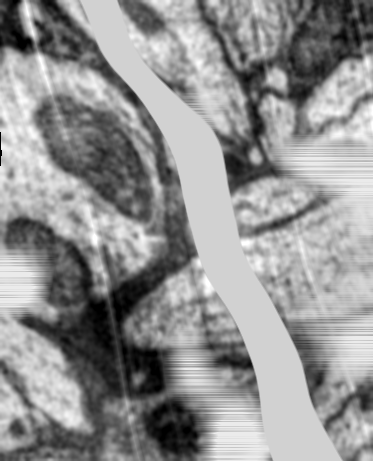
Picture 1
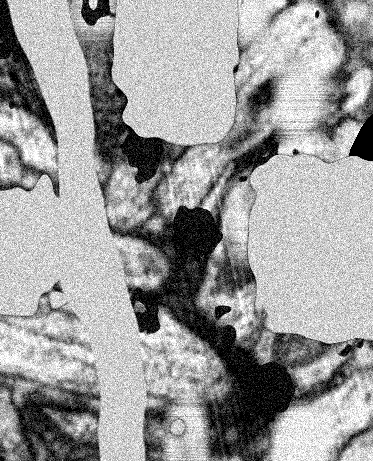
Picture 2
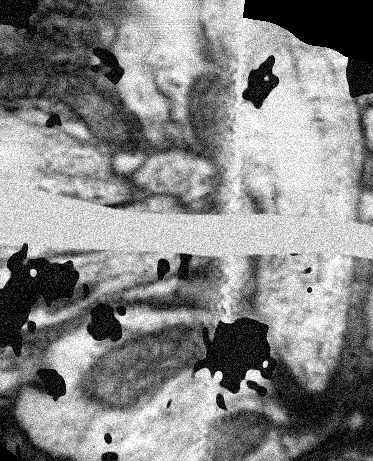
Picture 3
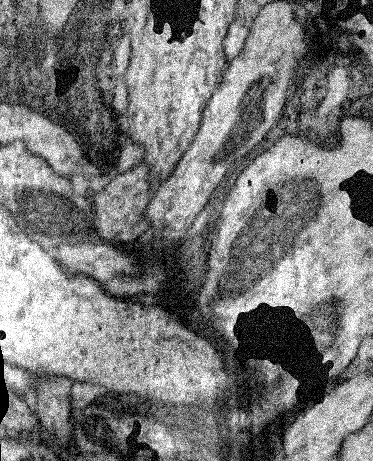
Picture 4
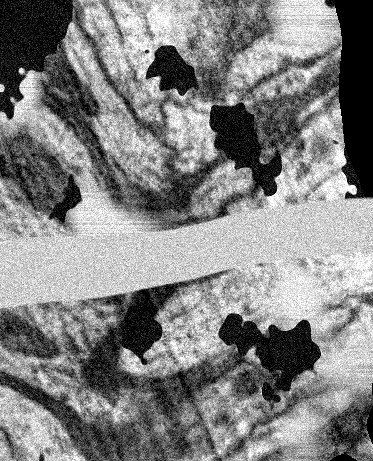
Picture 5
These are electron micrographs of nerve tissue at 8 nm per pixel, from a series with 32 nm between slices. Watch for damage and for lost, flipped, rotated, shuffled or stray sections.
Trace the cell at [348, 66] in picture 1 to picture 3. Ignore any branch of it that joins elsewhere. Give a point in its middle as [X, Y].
[136, 36]

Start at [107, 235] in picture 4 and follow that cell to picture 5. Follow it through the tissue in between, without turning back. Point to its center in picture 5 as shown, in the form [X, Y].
[195, 138]

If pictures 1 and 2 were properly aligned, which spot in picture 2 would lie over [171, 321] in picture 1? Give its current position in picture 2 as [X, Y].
[191, 375]

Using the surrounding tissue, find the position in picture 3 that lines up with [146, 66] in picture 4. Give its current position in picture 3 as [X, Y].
[39, 140]

